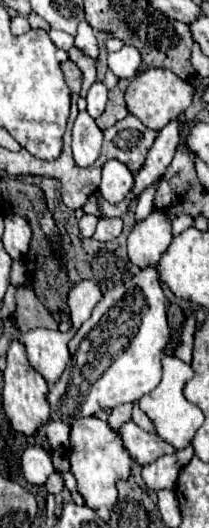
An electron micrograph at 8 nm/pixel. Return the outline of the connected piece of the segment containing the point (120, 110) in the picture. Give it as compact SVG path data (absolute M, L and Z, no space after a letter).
M120 79L116 87L108 92L108 106L102 116L96 118L98 128L108 128L114 122L128 116L128 110L124 100L124 94L131 79Z

